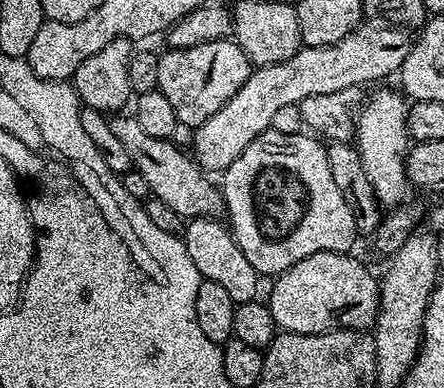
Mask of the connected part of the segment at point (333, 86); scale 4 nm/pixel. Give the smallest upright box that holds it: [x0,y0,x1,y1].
[192,23,411,174]

